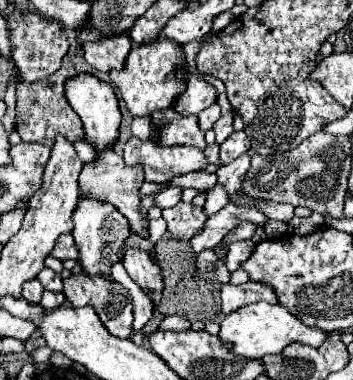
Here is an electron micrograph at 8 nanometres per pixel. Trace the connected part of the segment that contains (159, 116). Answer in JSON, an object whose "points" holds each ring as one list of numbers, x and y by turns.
{"points":[[157,111,153,115,153,123,161,125,161,145,195,145,199,149,207,147,205,135,199,129,197,117,189,115,189,117,181,117,175,111]]}

